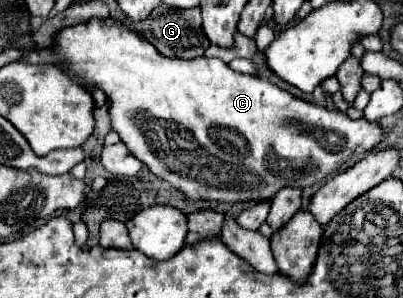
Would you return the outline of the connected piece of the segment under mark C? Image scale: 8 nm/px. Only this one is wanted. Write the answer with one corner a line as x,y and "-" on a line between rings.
89,19
87,23
77,23
77,25
63,27
53,35
51,49
57,55
57,65
61,65
61,69
67,75
71,75
71,79
75,79
79,85
93,85
93,87
105,91
107,111
109,111
109,117
111,117
111,129
119,133
121,141
127,145
127,149
137,159
141,159
155,177
171,183
175,189
183,191
189,199
207,199
207,201
225,201
225,203
261,201
261,199
271,199
281,187
301,187
301,189
305,189
305,187
311,187
311,185
319,183
321,179
325,179
333,171
337,171
353,155
371,151
381,141
381,129
379,129
377,123
365,123
363,119
353,121
341,111
329,111
329,109
319,107
315,103
307,103
303,99
297,99
295,95
279,89
277,85
273,85
273,83
269,83
265,79
233,71
221,59
205,59
205,57
177,59
177,57
165,57
163,53
153,49
153,45
149,41
145,41
139,33
127,29
117,19

